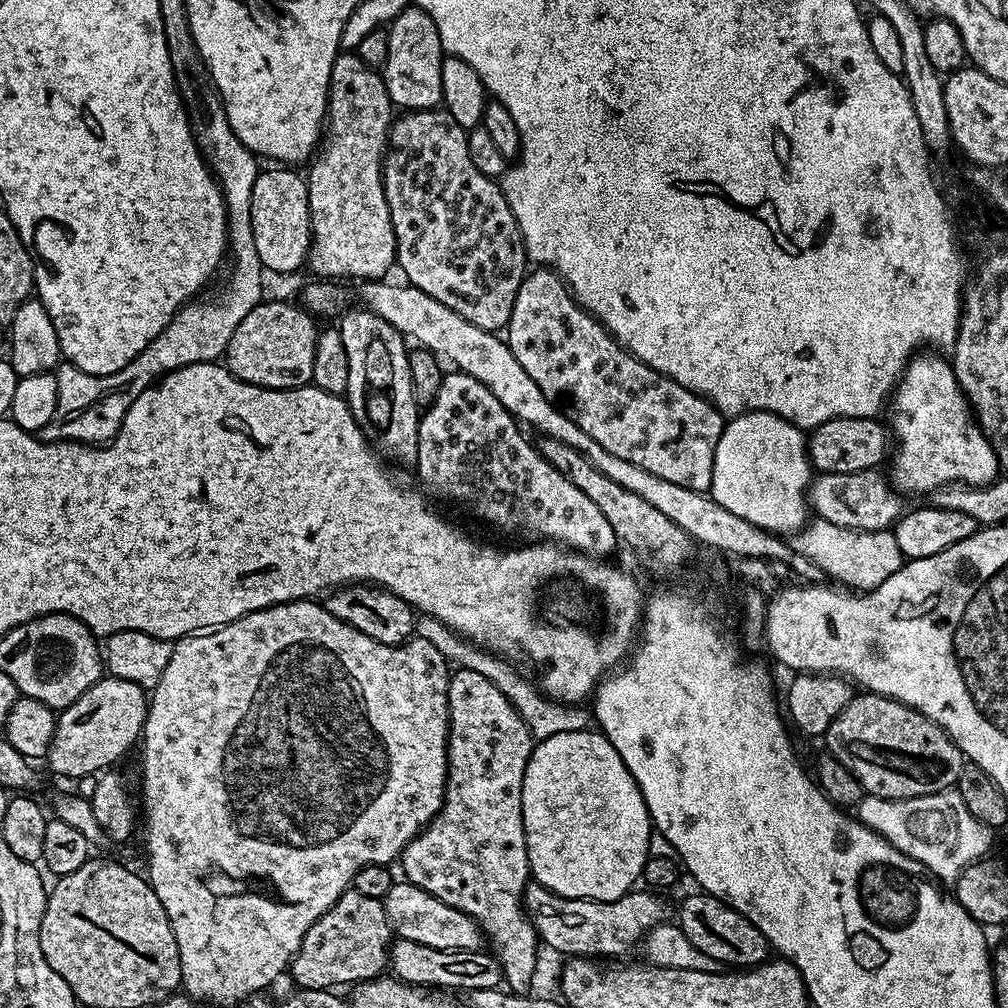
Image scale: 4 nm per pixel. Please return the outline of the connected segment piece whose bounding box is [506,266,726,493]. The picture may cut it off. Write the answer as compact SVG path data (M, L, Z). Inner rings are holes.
M543 266L537 267L535 270L529 271L524 277L522 286L518 290L518 298L514 298L514 310L508 319L506 329L506 343L510 351L513 352L514 358L522 364L522 368L530 374L534 382L538 384L542 394L558 409L565 413L573 420L578 427L586 432L590 438L606 450L610 454L617 455L619 458L624 458L627 462L632 462L635 466L640 466L642 470L649 471L650 474L657 475L658 478L674 482L677 486L684 486L689 490L707 493L712 487L712 475L714 474L714 450L718 450L718 438L722 438L722 430L726 423L724 415L717 410L709 400L699 396L696 392L686 390L686 386L682 386L676 380L672 380L669 376L664 376L658 370L654 370L650 366L646 366L637 356L630 354L623 346L613 338L608 332L608 329L591 316L579 302L576 301L572 294L572 289L564 283L557 272L551 268Z

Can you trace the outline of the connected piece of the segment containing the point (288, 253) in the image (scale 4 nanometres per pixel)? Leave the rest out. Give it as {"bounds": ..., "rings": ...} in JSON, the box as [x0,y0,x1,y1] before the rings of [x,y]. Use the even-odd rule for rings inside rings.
{"bounds":[252,166,312,273],"rings":[[[288,166],[265,167],[258,182],[254,182],[252,225],[254,246],[258,246],[258,258],[269,273],[296,272],[299,268],[303,269],[308,258],[308,248],[312,244],[307,179]]]}

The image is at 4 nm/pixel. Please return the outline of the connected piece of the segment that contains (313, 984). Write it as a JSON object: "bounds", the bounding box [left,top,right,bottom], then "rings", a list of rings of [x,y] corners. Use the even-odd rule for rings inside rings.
{"bounds":[290,887,394,989],"rings":[[[349,887],[326,914],[306,930],[302,946],[290,965],[290,977],[301,988],[335,989],[335,984],[355,986],[362,980],[377,979],[389,967],[394,933],[386,918],[383,900],[366,898]],[[384,968],[384,969],[383,969]]]}

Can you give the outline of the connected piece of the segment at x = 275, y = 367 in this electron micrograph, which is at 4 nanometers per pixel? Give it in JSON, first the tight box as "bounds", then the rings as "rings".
{"bounds":[226,299,318,388],"rings":[[[265,299],[242,322],[238,322],[238,330],[228,343],[226,353],[226,367],[232,375],[242,382],[250,382],[259,388],[307,388],[312,384],[312,371],[314,370],[314,350],[318,335],[317,321],[313,315],[304,308],[295,304],[287,304],[284,300]]]}

